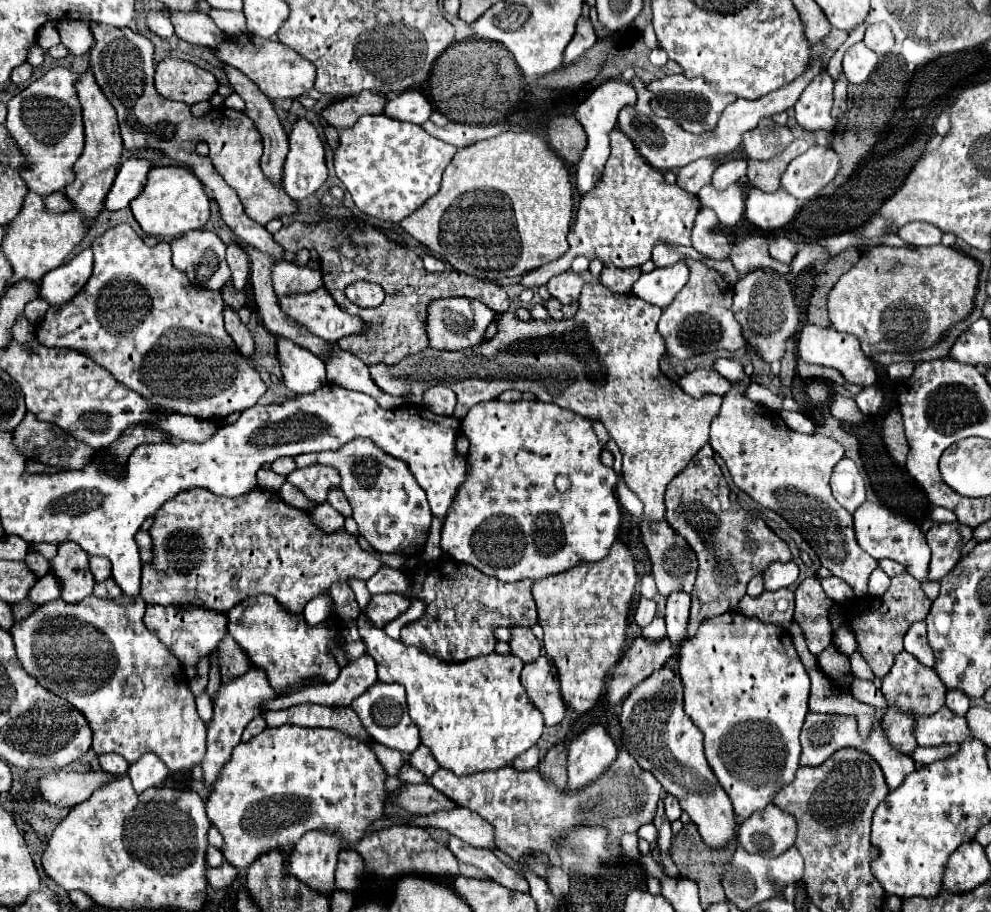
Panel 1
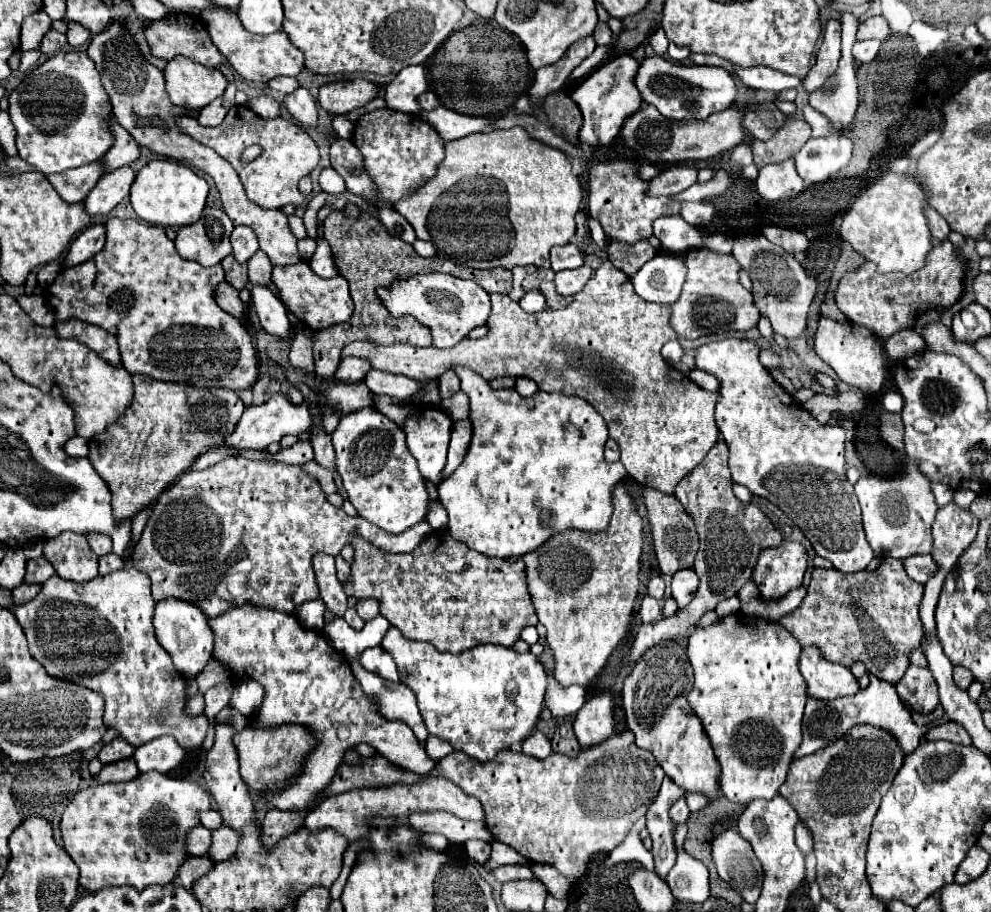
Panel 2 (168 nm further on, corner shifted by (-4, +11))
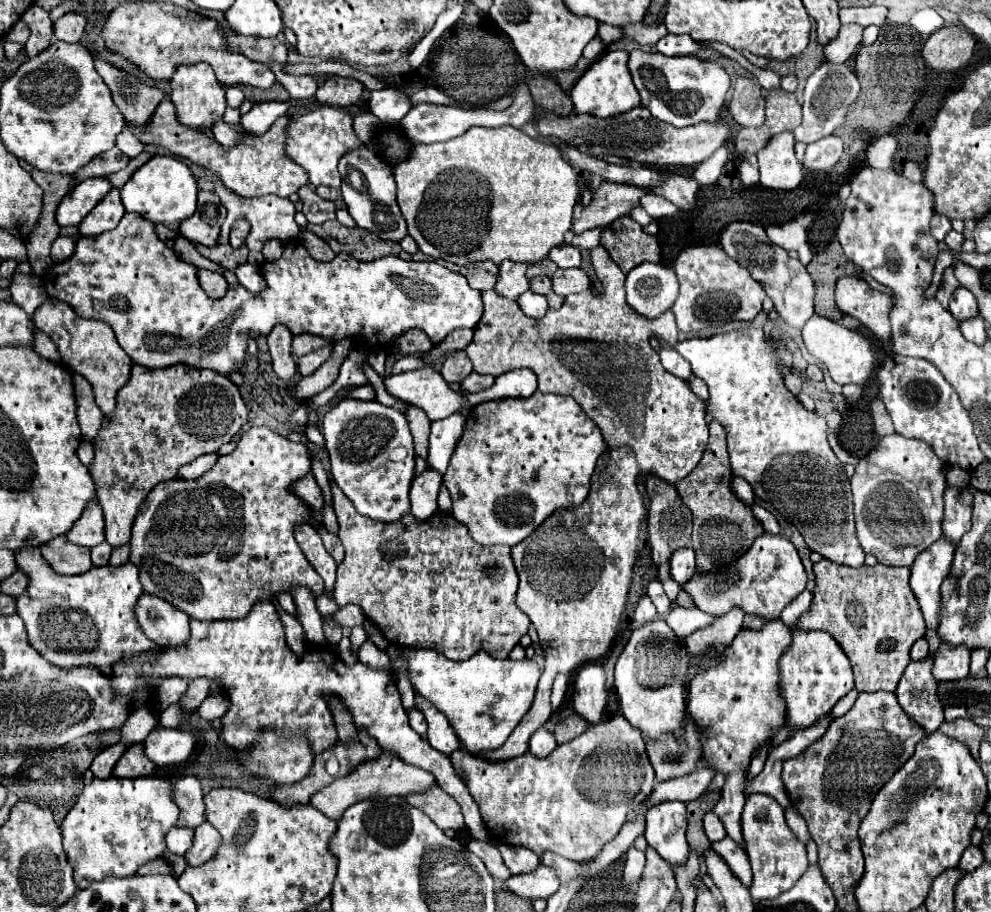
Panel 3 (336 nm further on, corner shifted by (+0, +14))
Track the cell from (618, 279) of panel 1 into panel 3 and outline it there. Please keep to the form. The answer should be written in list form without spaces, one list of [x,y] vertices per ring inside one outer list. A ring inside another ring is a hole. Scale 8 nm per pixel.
[[[625,216],[609,224],[601,236],[601,246],[627,274],[641,262],[659,262],[659,244],[653,236],[645,234],[641,224]]]

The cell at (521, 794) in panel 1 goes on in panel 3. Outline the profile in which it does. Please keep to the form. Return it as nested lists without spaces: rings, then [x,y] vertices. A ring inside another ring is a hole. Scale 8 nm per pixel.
[[[623,716],[589,726],[575,740],[557,746],[547,758],[537,758],[531,752],[525,752],[517,758],[493,762],[459,748],[451,754],[451,762],[463,776],[487,830],[497,842],[517,844],[539,856],[543,852],[555,852],[569,860],[589,860],[597,856],[607,840],[613,840],[619,834],[627,822],[627,812],[639,808],[655,786],[655,772],[647,756],[647,740]]]

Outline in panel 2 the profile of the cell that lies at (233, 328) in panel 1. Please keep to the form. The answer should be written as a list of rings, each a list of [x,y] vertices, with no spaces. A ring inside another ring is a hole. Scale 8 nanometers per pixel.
[[[221,281],[215,287],[215,301],[219,303],[221,309],[225,309],[229,315],[235,315],[239,319],[245,313],[245,305],[239,299],[239,291],[235,287],[231,287],[227,281]]]

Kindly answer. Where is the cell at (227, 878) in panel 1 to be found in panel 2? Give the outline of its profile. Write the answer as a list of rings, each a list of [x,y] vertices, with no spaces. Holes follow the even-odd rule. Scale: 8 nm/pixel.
[[[189,857],[189,859],[185,859],[185,863],[181,863],[181,867],[177,871],[177,879],[179,879],[179,883],[183,883],[189,889],[193,879],[199,879],[201,875],[205,875],[205,871],[209,871],[211,865],[213,865],[213,861],[209,857]]]

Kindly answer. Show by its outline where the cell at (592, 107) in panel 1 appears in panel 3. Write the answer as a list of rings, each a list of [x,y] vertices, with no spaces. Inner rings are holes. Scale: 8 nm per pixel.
[[[623,50],[607,52],[605,56],[597,58],[589,70],[579,78],[579,82],[571,90],[571,100],[575,104],[577,114],[591,114],[595,118],[611,118],[619,112],[629,112],[631,108],[639,106],[639,92],[633,86],[631,72],[627,68],[629,54]]]

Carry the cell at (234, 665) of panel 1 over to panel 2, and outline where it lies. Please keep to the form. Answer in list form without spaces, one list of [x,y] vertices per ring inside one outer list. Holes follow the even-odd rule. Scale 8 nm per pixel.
[[[213,659],[205,665],[205,669],[195,677],[197,685],[199,685],[199,693],[205,693],[209,687],[217,685],[217,683],[225,683],[225,681],[231,681],[231,675],[229,671],[221,665],[221,663],[215,663]]]

